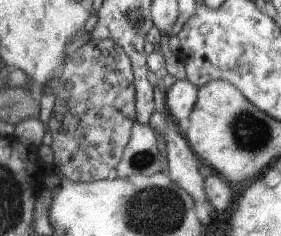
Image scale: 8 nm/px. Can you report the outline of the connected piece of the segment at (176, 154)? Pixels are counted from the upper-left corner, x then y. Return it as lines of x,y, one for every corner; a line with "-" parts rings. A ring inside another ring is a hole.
154,112
150,118
153,130
159,130
166,140
169,178
186,190
197,202
207,202
203,176
199,173
201,162
188,140
175,131
165,112

